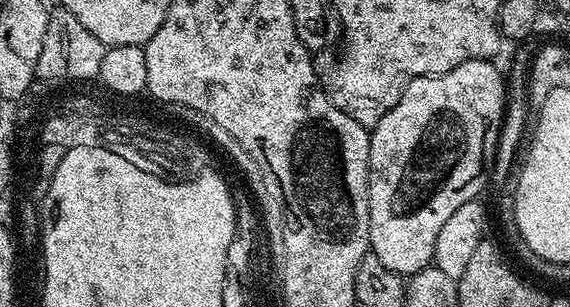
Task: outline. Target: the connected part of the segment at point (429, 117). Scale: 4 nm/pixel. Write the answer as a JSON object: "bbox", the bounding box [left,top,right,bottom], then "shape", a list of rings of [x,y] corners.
{"bbox":[368,59,505,276],"shape":[[[471,59],[454,69],[450,69],[445,75],[423,75],[406,85],[402,97],[389,109],[378,121],[378,125],[371,128],[368,144],[370,145],[369,157],[369,241],[371,254],[386,265],[394,273],[402,276],[418,273],[418,269],[429,266],[434,260],[434,245],[438,241],[438,233],[442,233],[442,225],[451,217],[466,201],[480,199],[483,196],[484,186],[489,186],[490,172],[495,161],[496,143],[499,141],[500,124],[504,122],[505,115],[505,80],[503,70],[495,67],[492,59]]]}

